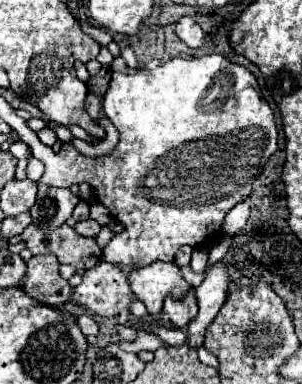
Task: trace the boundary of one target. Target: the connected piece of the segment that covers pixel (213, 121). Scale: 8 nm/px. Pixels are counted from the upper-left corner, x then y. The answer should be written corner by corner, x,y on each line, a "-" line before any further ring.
210,53
210,55
202,55
202,57
172,57
168,61
160,61
158,67
154,69
138,69
134,73
114,73
108,91
104,93
104,113
106,117
114,123
114,127
120,131
120,143
116,145
116,149
102,157
102,159
90,159
80,155
70,143
64,143
62,149
58,153
54,153
50,147
46,147
44,143
40,143
40,139
36,135
26,135
24,141
28,143
28,147
32,149
32,155
36,159
40,159
46,167
44,175
40,177
38,183
42,185
54,185
54,187
70,187
74,183
90,183
92,189
96,191
98,201
110,211
110,215
124,225
124,231
114,235
112,241
104,247
104,259
110,263
118,263
122,267
146,267
152,261
174,261
176,251
182,245
192,245
192,247
208,247
208,241
216,241
216,239
208,239
208,235
218,233
222,229
224,217
228,215
228,211
242,203
250,191
252,191
252,183
256,181
256,177
262,173
262,167
266,165
266,161
270,159
270,155
276,151
276,139
278,139
278,131
276,131
276,123
274,123
274,113
268,105
266,99
260,97
258,89
256,89
256,77
240,63
234,63
222,55

